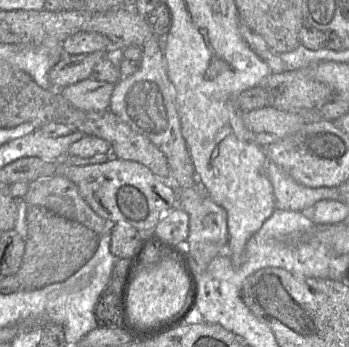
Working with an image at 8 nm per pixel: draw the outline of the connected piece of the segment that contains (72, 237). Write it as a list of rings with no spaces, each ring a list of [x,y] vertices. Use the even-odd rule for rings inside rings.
[[[28,205],[26,221],[25,252],[17,272],[20,290],[36,290],[66,280],[85,265],[98,248],[99,236],[95,232],[44,207]]]

